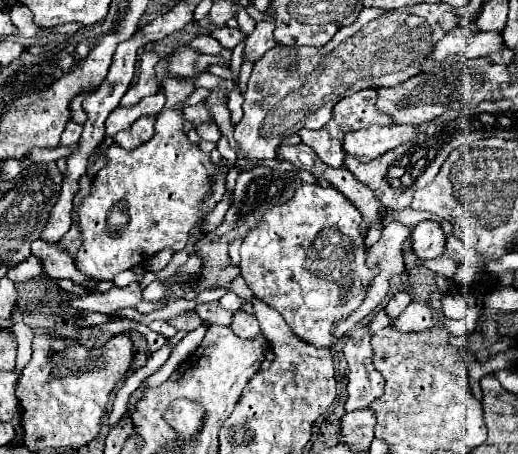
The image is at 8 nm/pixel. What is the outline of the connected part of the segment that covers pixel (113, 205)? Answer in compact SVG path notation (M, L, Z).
M179 45L175 51L167 55L167 79L163 79L161 89L167 97L167 103L163 111L157 115L155 123L155 135L135 147L133 151L125 151L117 143L107 147L105 151L105 167L95 175L89 197L83 199L79 207L79 223L83 229L83 245L79 247L75 255L77 269L93 279L113 277L125 269L145 264L157 251L161 249L173 249L179 251L187 245L189 231L195 227L195 221L199 221L199 205L203 203L203 197L211 193L211 177L215 177L215 165L211 165L209 153L203 153L199 145L193 145L185 133L185 117L183 117L183 105L187 97L195 91L195 79L199 77L197 71L197 59L201 57L201 51Z

